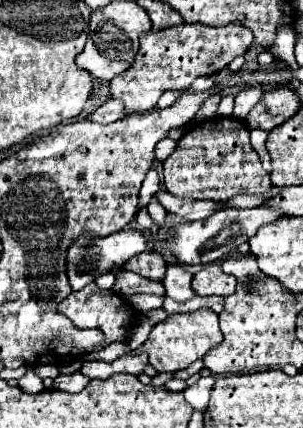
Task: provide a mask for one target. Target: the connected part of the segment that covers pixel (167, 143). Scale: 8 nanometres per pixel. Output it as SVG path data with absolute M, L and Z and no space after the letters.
M166 137L162 139L155 148L155 163L163 162L176 149L177 142Z

